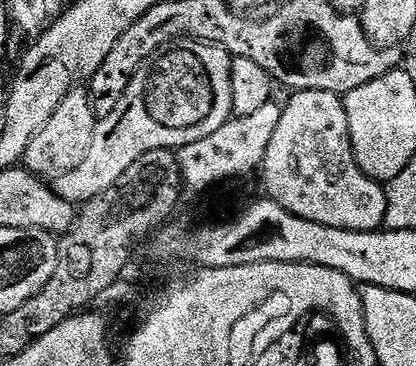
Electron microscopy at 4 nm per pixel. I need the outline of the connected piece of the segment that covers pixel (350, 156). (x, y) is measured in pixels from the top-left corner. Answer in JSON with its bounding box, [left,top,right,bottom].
[262,89,388,232]

